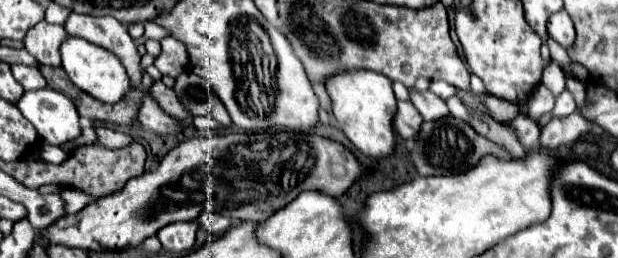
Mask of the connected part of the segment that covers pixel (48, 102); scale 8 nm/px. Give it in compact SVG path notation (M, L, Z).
M52 88L24 92L16 108L34 124L40 140L46 144L60 146L82 134L76 106Z

